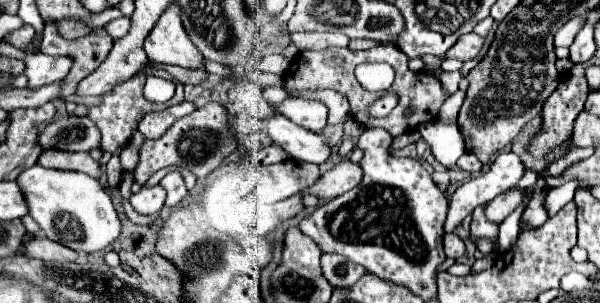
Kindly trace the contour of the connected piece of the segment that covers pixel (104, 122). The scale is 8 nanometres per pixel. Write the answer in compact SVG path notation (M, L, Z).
M145 66L145 68L141 68L139 74L135 74L135 76L129 78L127 82L121 82L121 84L117 84L117 88L109 90L107 94L103 94L103 102L101 102L99 106L91 106L89 112L87 112L87 116L97 124L97 128L99 128L101 134L103 134L101 150L103 150L103 152L107 150L107 152L113 154L111 160L109 160L106 165L107 182L111 188L119 187L119 178L121 178L121 174L123 174L119 162L115 162L115 160L119 160L119 152L123 150L125 142L131 140L133 128L137 128L137 124L141 122L143 112L153 112L153 110L161 110L161 108L165 108L165 106L183 102L183 84L181 84L181 82L175 82L175 86L177 86L175 96L173 96L173 100L169 100L167 104L151 104L151 102L147 102L147 100L143 98L143 84L145 84L145 76L149 76L149 74L175 82L175 78L171 78L165 70L155 70L155 68L151 68L151 66Z

